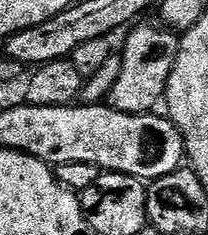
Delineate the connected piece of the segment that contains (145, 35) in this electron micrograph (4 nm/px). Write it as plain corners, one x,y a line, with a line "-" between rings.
159,24
139,25
131,30
133,33
124,41
121,75
110,94
112,108
123,113
150,113
157,108
159,101
161,104
168,92
170,71
174,67
180,46
180,37
173,30

